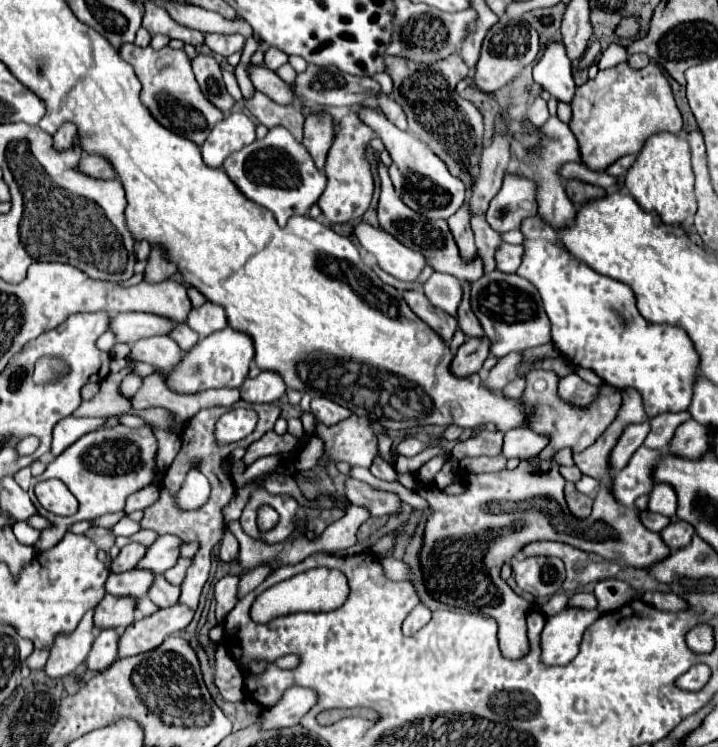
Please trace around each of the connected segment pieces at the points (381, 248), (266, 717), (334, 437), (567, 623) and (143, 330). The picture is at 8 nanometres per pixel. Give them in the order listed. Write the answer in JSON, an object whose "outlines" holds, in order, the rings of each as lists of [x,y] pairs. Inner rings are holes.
{"outlines":[[[[361,224],[355,228],[355,234],[361,242],[361,246],[371,252],[377,258],[377,264],[395,276],[397,280],[415,282],[423,268],[427,266],[421,252],[415,252],[401,242],[397,242],[391,234],[373,228],[369,224]]],[[[293,686],[291,690],[285,692],[285,696],[277,706],[261,712],[261,730],[295,726],[307,714],[307,710],[311,710],[313,704],[315,704],[313,690]]],[[[351,414],[347,420],[329,428],[317,424],[317,434],[325,440],[325,454],[321,464],[329,456],[333,462],[343,460],[351,466],[369,468],[373,460],[381,456],[377,448],[377,436],[367,418]]],[[[565,608],[563,612],[547,618],[545,630],[541,634],[543,662],[569,664],[579,654],[579,644],[585,630],[601,616],[599,610],[577,610]]],[[[123,312],[109,316],[109,330],[115,334],[117,342],[125,342],[125,344],[155,334],[169,334],[173,326],[175,324],[167,322],[165,318],[143,312]]]]}

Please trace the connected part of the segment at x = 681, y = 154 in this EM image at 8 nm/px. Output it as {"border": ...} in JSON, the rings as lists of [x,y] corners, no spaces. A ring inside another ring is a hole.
{"border":[[[667,132],[651,136],[637,154],[633,166],[627,170],[625,186],[645,212],[657,212],[665,224],[681,224],[685,218],[693,216],[697,210],[697,200],[693,194],[691,150],[687,142]]]}

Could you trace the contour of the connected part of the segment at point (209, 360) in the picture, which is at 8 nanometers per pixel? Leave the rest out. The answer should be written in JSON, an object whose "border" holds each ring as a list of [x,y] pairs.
{"border":[[[231,328],[213,332],[183,354],[181,362],[165,376],[165,384],[175,394],[195,394],[209,388],[239,388],[247,378],[253,354],[253,342],[243,332]]]}

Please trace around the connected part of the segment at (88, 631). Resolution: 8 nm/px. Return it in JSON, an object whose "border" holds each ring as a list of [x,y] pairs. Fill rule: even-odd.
{"border":[[[89,610],[71,634],[55,640],[55,646],[51,648],[49,660],[45,664],[47,678],[57,680],[77,670],[85,662],[93,640],[95,640],[95,626],[93,626],[93,612]]]}

